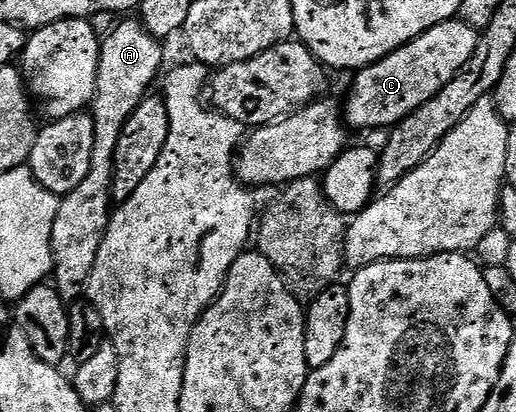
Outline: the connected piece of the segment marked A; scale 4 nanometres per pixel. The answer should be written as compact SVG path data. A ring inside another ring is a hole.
M130 18L119 19L113 30L101 37L98 46L96 90L92 107L89 109L96 130L96 142L92 142L92 166L88 166L84 182L80 182L76 190L61 197L56 220L52 225L52 280L58 293L67 302L79 299L89 285L96 258L100 254L100 242L104 242L104 234L110 225L114 200L114 159L120 134L128 118L132 118L136 106L140 106L140 102L144 102L144 98L151 95L153 88L150 87L153 86L154 79L156 84L163 71L163 41L156 39L148 31L141 19L126 19Z

